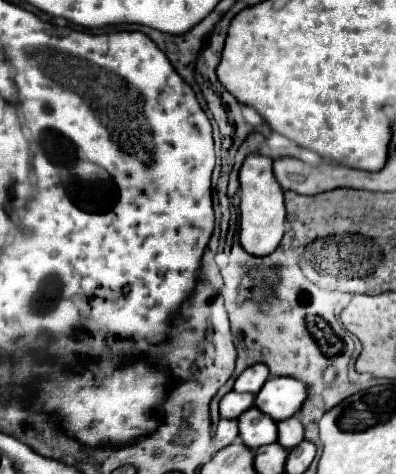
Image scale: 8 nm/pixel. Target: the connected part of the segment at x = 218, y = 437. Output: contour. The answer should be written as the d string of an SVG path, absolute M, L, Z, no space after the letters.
M221 418L219 426L217 426L217 432L215 432L215 446L217 448L225 448L225 446L233 444L237 440L237 436L239 436L237 420L225 420L225 418Z

